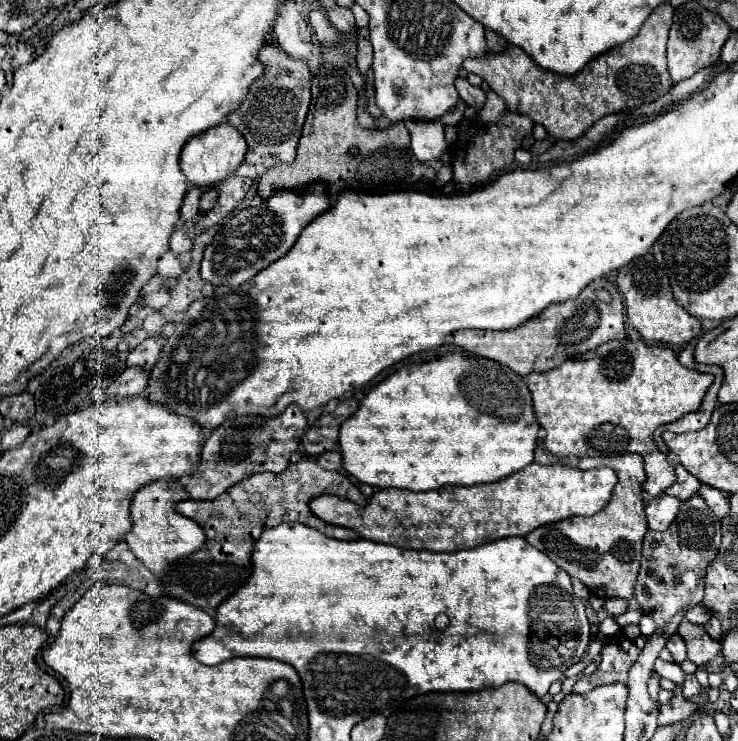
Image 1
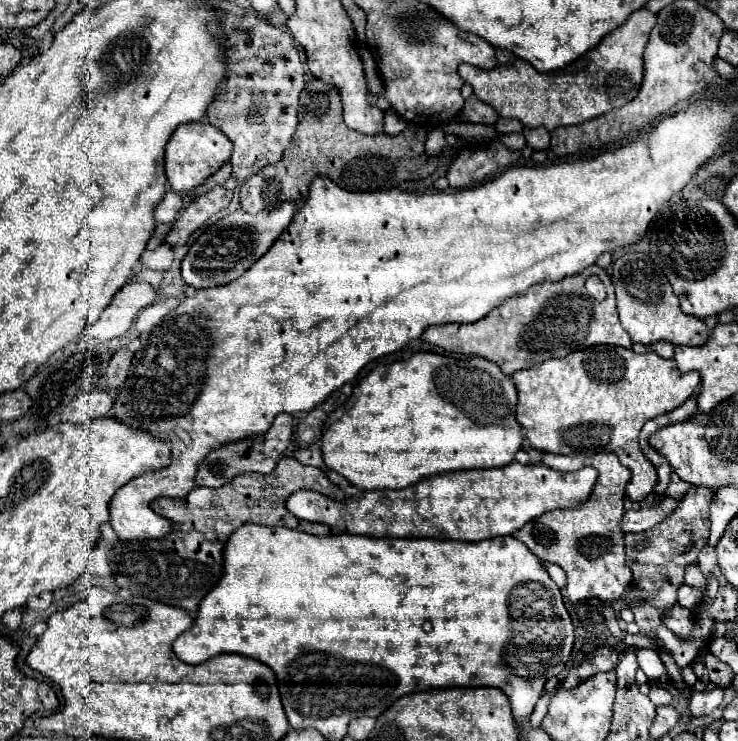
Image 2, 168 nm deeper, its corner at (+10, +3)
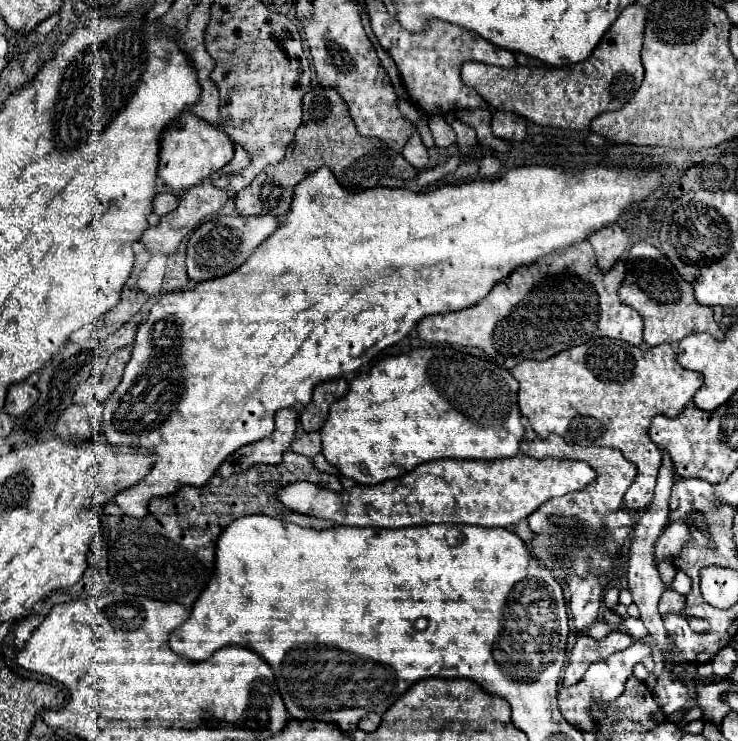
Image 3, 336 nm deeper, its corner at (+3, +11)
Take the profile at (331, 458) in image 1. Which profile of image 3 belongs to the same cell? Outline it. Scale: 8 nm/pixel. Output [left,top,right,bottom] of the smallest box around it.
[291,432,321,458]

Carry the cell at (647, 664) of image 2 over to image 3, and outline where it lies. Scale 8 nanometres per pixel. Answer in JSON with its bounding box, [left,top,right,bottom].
[623,618,649,642]

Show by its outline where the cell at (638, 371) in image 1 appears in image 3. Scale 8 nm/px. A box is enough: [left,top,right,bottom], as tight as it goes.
[511,340,703,510]

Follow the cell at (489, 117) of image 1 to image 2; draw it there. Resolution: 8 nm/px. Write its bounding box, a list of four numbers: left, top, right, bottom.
[496,118,524,134]

